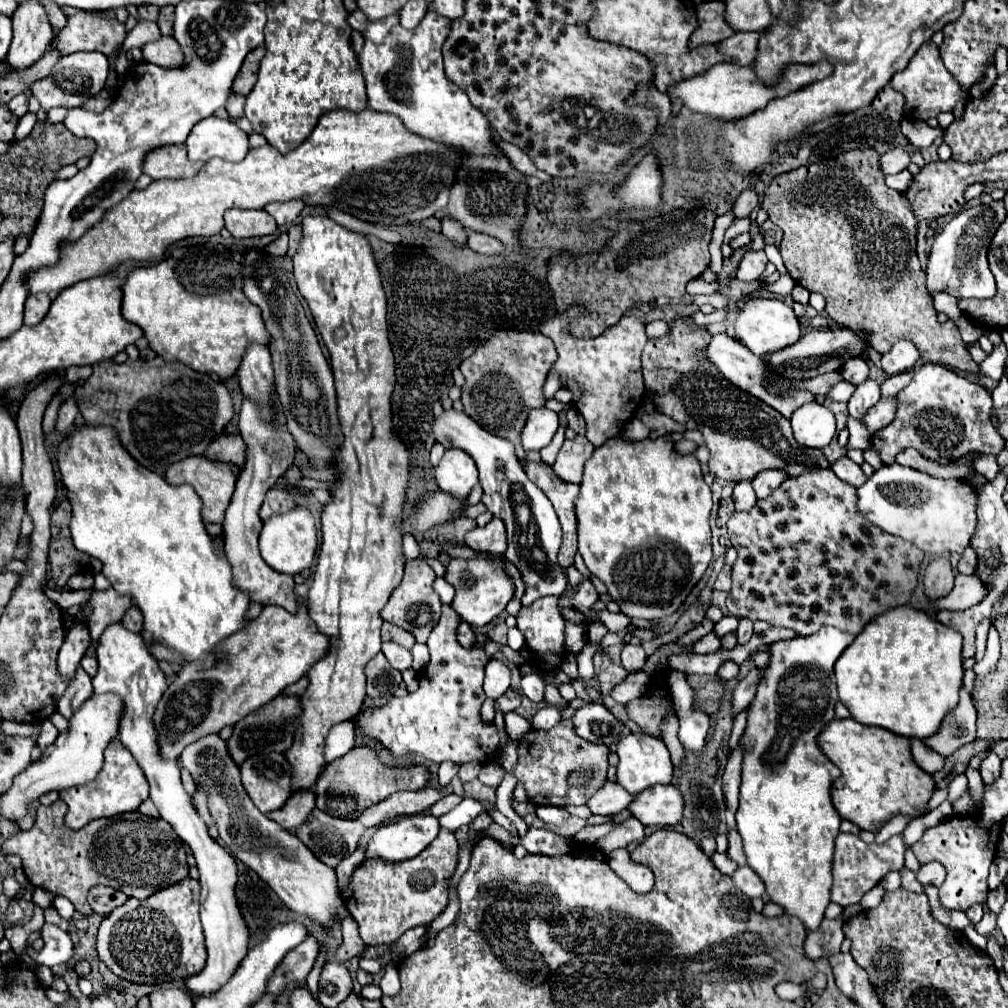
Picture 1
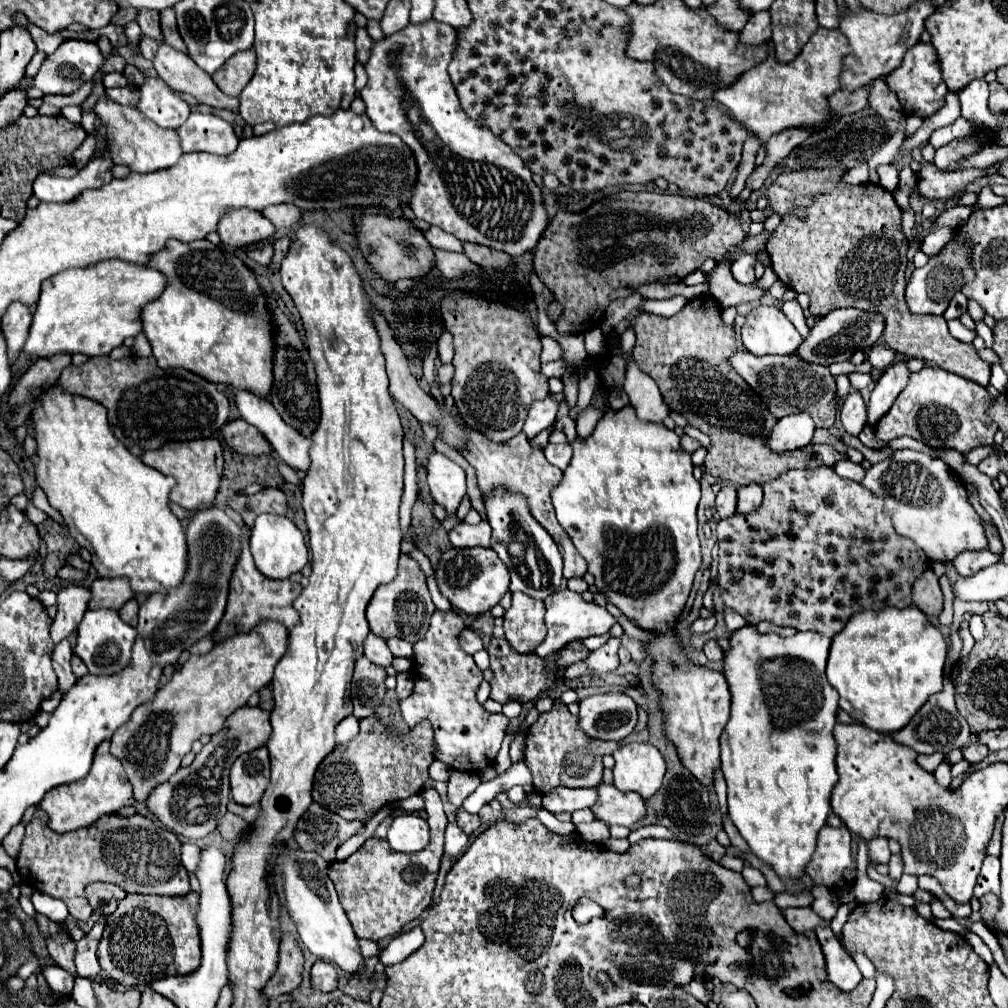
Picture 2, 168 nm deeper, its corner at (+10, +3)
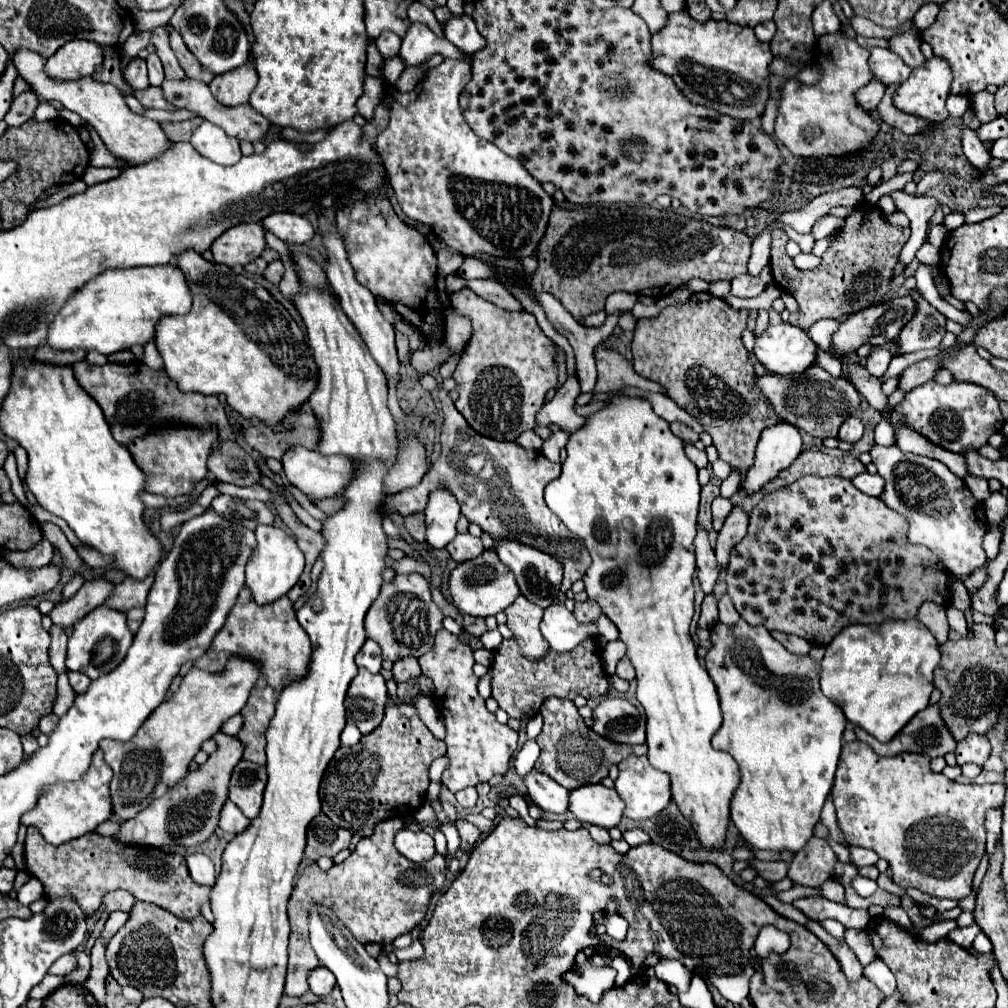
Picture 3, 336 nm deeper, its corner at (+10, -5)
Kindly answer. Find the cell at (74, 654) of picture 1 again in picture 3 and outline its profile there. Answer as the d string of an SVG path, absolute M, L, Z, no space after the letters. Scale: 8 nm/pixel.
M96 576L90 582L84 582L82 588L72 598L62 600L54 606L54 610L50 612L52 622L60 628L74 626L76 622L82 620L82 616L86 616L94 608L102 606L104 600L110 596L112 588L114 586L110 582L106 582L104 578L100 578L100 576Z

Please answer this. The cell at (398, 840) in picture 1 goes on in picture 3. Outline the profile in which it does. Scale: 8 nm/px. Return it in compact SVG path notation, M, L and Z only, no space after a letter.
M400 830L396 834L396 850L412 862L426 862L436 852L434 838L424 830L420 830L420 832Z

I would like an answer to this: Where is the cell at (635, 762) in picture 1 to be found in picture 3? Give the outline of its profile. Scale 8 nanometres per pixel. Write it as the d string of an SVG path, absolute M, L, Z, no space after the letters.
M628 756L618 764L618 780L616 780L616 792L624 800L624 816L632 820L646 820L656 816L656 812L664 810L670 802L670 780L666 772L656 770L646 756Z

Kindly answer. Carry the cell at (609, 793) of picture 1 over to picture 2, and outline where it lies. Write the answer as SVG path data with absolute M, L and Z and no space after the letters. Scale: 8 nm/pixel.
M554 788L542 796L542 808L548 812L574 812L578 808L590 808L596 802L596 788Z

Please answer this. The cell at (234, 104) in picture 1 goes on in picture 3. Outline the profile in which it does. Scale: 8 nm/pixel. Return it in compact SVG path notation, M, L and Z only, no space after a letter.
M148 86L148 88L142 88L142 90L134 90L134 96L138 98L138 102L144 108L162 108L162 110L168 110L168 112L176 112L176 108L162 98L162 90L156 88L156 86Z

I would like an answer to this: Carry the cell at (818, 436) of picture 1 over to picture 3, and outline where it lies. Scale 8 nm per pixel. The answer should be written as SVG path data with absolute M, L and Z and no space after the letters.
M778 422L762 432L756 462L746 474L746 482L742 486L744 494L758 492L768 480L776 478L776 474L788 468L802 454L802 436L800 430L788 422Z

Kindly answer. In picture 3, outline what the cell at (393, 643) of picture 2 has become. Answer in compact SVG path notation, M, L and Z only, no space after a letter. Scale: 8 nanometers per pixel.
M402 658L402 660L394 662L392 674L394 674L396 682L406 682L406 680L412 680L412 678L420 678L422 672L420 672L416 658Z

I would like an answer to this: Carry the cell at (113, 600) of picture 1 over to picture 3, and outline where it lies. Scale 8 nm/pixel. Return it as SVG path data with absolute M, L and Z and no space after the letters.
M148 576L148 580L124 578L120 584L114 586L114 590L112 590L112 594L106 598L104 606L110 608L110 610L114 608L114 610L118 610L118 612L128 612L130 608L144 606L152 582L154 582L152 576Z

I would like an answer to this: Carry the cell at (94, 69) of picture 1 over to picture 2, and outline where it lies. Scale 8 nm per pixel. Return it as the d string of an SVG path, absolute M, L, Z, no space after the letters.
M66 40L56 48L54 54L50 54L38 74L34 76L34 86L44 90L44 94L72 94L78 90L84 82L88 82L104 64L104 58L100 54L100 48L96 42L90 40Z

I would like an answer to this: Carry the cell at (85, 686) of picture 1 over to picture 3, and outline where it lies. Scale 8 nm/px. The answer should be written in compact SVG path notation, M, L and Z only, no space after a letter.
M50 628L50 636L52 636L52 644L50 644L50 664L54 666L54 670L58 674L68 672L66 668L66 646L68 646L68 636L64 630L60 628Z

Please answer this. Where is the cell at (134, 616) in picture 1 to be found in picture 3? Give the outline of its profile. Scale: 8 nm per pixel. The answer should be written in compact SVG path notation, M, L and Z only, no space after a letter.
M132 608L132 610L126 612L126 616L128 616L128 628L130 628L130 632L136 634L138 628L140 628L140 622L144 618L144 608Z

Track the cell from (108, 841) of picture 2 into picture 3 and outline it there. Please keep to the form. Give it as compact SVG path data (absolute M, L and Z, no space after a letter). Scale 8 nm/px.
M30 826L24 842L24 860L26 872L42 882L48 898L72 898L86 916L92 916L100 908L106 892L118 888L128 890L136 900L156 904L186 920L198 916L200 904L210 896L210 888L192 882L182 854L170 854L154 846L120 844L114 836L100 836L96 832L52 846L42 838L38 828Z

